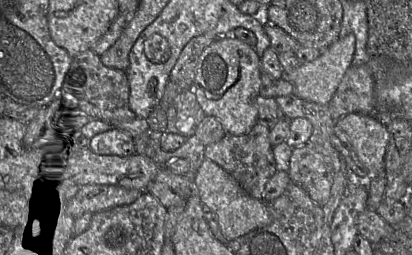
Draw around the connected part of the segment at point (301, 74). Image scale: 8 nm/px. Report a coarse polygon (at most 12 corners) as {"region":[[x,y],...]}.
{"region":[[355,35],[293,74],[293,94],[329,105],[352,65]]}

